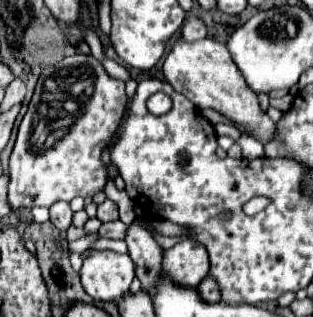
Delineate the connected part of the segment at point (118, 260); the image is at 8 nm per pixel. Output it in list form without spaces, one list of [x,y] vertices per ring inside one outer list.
[[[91,251],[81,269],[83,289],[93,301],[117,301],[125,297],[133,277],[133,261],[113,251]]]

